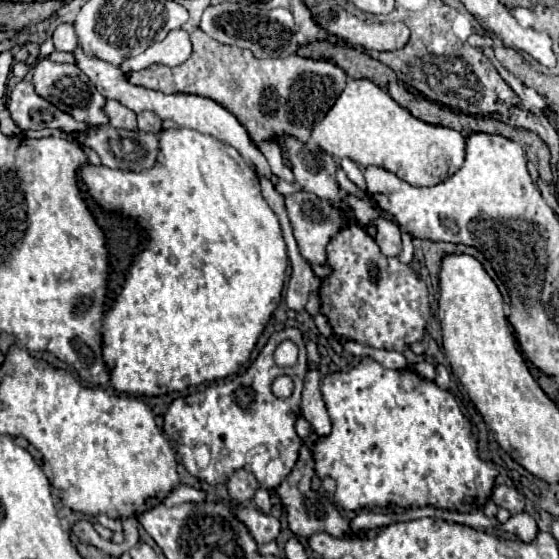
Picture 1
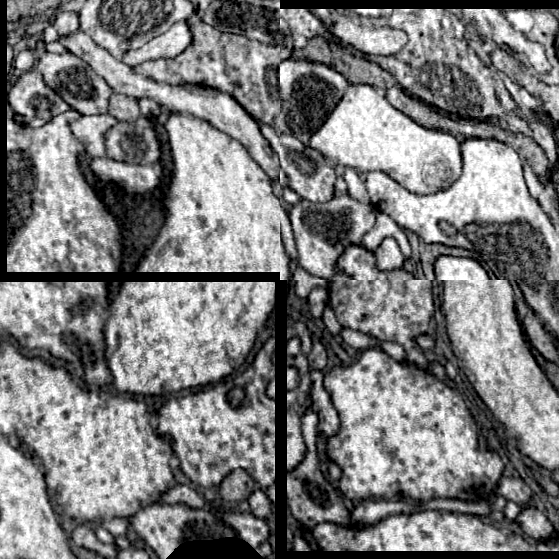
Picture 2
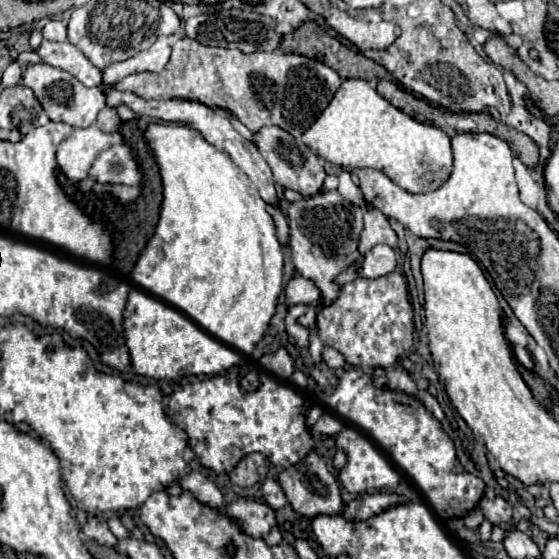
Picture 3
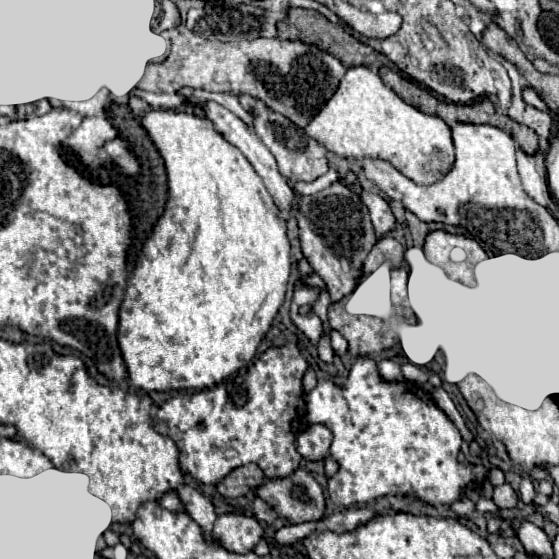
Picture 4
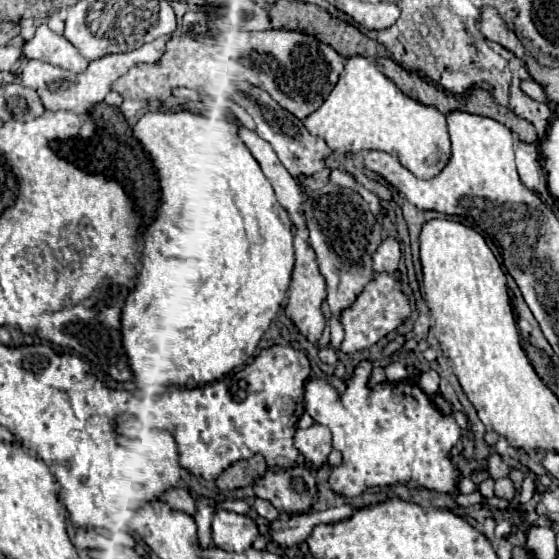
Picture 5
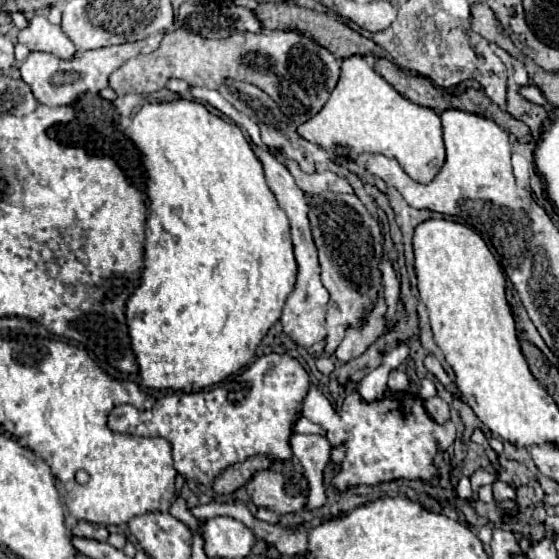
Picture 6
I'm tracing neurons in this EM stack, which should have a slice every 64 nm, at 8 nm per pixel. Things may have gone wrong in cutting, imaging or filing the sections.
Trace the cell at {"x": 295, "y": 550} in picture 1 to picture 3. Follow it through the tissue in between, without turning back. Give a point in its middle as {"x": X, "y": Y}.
{"x": 304, "y": 551}

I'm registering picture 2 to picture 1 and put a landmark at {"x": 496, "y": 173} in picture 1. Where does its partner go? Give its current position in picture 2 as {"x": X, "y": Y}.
{"x": 496, "y": 182}

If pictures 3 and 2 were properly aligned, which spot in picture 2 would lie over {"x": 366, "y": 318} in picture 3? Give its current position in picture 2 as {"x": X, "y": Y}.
{"x": 381, "y": 299}

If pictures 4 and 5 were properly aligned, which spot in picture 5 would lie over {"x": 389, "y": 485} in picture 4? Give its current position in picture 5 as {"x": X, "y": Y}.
{"x": 390, "y": 480}

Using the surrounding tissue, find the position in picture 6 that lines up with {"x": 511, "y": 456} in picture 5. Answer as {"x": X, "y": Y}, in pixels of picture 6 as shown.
{"x": 510, "y": 461}

